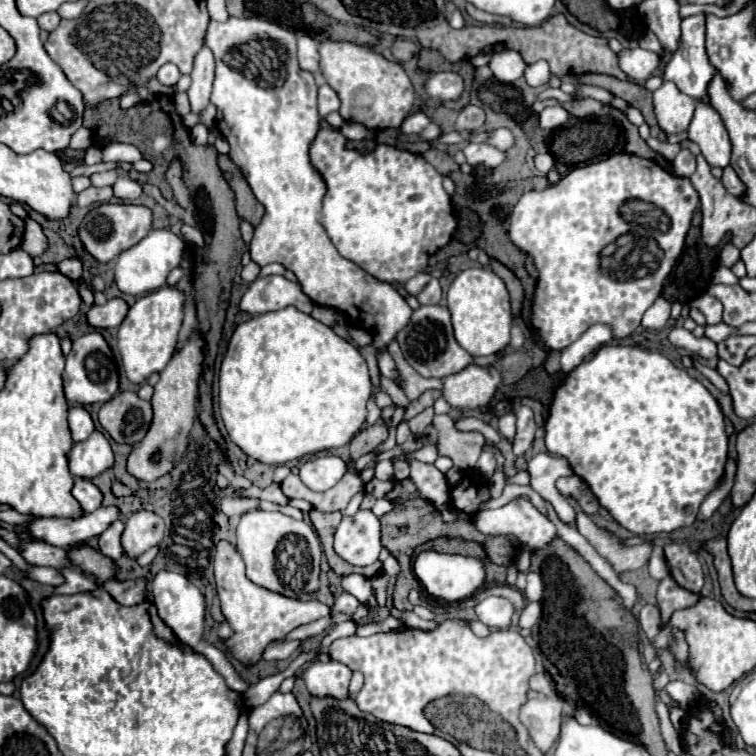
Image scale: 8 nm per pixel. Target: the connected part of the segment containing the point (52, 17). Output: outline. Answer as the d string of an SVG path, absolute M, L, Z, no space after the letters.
M43 13L43 15L39 15L37 17L37 23L39 23L39 27L41 29L45 29L45 31L53 31L57 25L59 25L59 21L61 21L61 17L59 17L59 13Z

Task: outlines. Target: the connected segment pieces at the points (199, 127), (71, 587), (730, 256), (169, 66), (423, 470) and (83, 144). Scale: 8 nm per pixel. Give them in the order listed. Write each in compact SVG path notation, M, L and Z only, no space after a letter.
M201 121L191 127L191 139L193 139L197 145L205 145L205 143L207 143L207 137L209 137L209 131L207 131L207 127L205 127Z
M63 567L63 569L59 569L59 573L65 577L65 583L57 585L55 593L73 595L73 593L79 593L79 591L93 591L97 587L89 577L81 575L81 571L77 571L75 567Z
M727 243L721 253L719 253L719 259L725 267L733 267L735 261L739 261L739 249L733 245L733 243Z
M165 63L159 71L157 71L157 79L163 85L175 85L179 81L179 69L173 63Z
M411 461L409 465L411 465L411 479L417 483L419 494L431 501L439 510L448 507L450 495L444 474L433 464Z
M81 127L81 129L77 129L77 131L73 133L69 147L71 147L71 149L87 149L91 143L93 143L93 135L91 135L87 129Z

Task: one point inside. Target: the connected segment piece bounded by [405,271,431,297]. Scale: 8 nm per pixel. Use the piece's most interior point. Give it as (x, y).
(417, 284)

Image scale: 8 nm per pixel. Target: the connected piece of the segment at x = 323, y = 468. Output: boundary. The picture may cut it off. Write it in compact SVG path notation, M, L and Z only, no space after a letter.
M321 451L312 455L307 463L301 467L299 477L311 491L327 491L345 473L347 473L347 469L345 469L343 459L330 455L326 451Z

